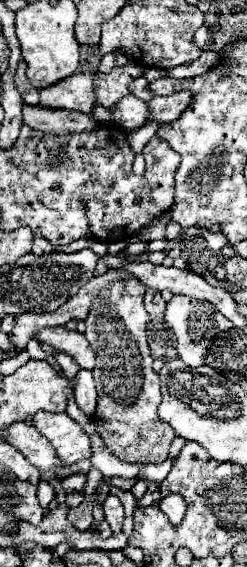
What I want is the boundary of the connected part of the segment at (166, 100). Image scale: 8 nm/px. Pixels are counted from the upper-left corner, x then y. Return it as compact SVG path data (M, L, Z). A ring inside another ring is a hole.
M173 92L169 96L155 96L153 100L149 100L151 120L157 120L157 122L177 120L179 114L183 114L183 110L187 108L187 104L191 104L191 100L193 96L189 92Z

